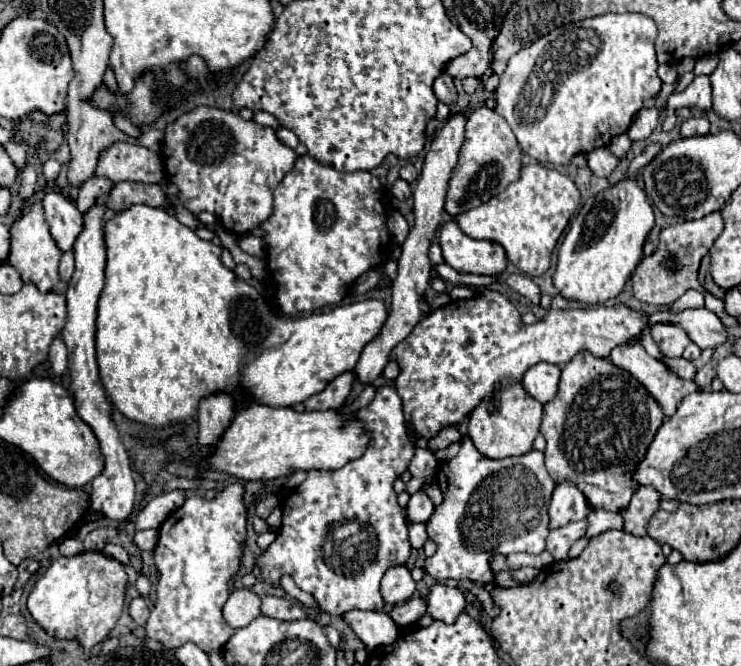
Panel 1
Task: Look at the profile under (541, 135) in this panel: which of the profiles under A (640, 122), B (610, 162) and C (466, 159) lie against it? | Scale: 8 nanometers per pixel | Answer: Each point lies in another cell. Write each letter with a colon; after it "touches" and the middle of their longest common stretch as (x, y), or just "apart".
A: touches (632, 119)
B: touches (597, 148)
C: touches (511, 130)

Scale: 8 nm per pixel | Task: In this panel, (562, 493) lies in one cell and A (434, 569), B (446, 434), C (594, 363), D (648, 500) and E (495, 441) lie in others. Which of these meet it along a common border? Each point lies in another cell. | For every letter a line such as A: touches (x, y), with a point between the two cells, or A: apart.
A: touches (548, 506)
B: apart
C: touches (577, 488)
D: apart
E: apart

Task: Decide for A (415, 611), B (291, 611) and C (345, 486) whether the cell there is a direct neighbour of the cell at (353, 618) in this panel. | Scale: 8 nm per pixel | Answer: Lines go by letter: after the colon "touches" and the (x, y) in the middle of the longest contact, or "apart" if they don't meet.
A: touches (394, 622)
B: apart
C: touches (362, 609)

